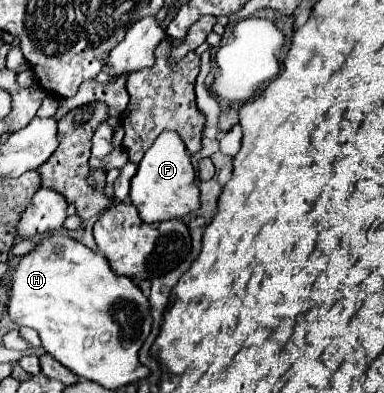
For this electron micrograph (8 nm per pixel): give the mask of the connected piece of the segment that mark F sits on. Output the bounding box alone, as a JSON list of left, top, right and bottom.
[129,131,199,223]

